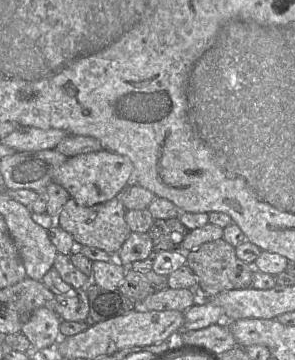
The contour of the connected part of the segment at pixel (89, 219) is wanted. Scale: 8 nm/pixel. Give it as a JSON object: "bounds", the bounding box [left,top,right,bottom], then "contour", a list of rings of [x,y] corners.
{"bounds":[56,190,131,257],"contour":[[[124,190],[109,201],[93,206],[81,206],[71,197],[56,215],[56,225],[68,232],[75,241],[75,246],[88,246],[103,250],[113,257],[131,233],[125,221],[126,209],[123,205]]]}

